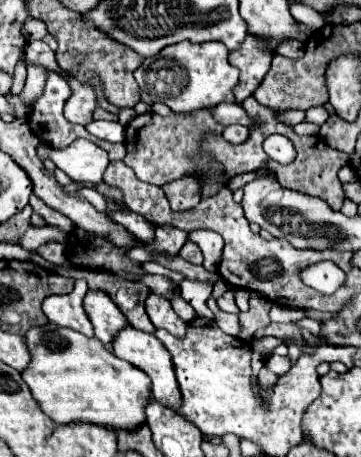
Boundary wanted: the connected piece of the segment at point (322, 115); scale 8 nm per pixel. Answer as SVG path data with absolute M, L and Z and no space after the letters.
M318 106L318 108L310 108L310 110L306 110L306 118L304 118L306 122L312 122L312 124L316 124L316 126L322 126L326 120L328 120L328 112L322 108L322 106Z

